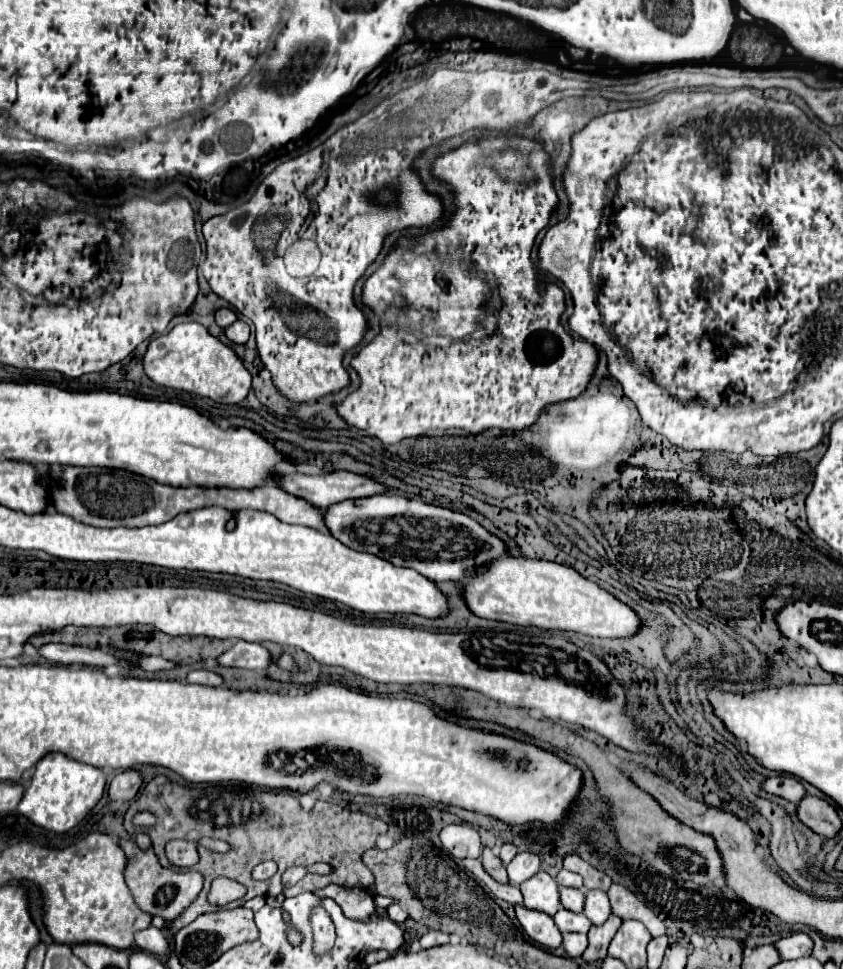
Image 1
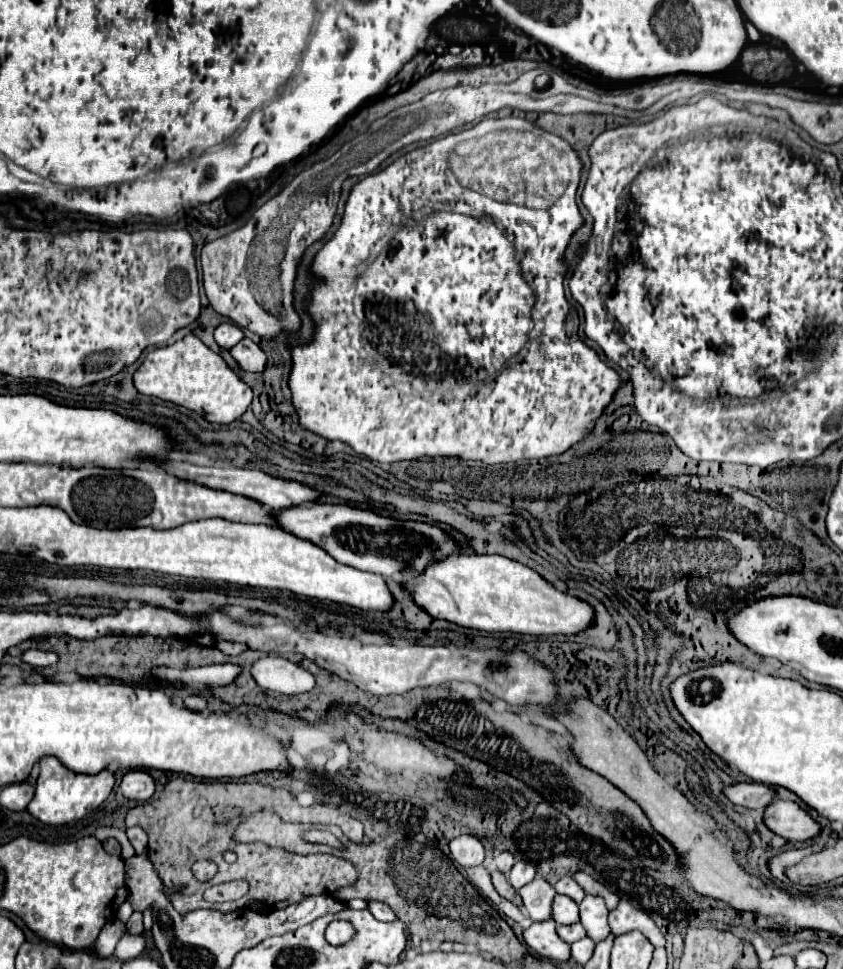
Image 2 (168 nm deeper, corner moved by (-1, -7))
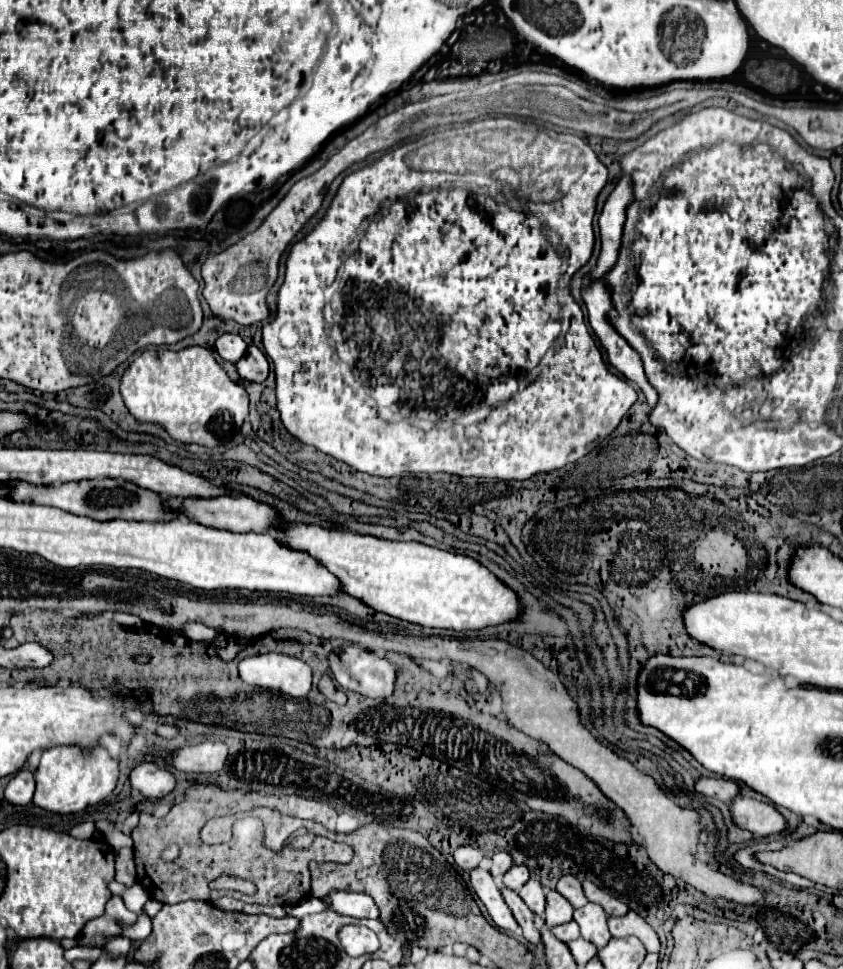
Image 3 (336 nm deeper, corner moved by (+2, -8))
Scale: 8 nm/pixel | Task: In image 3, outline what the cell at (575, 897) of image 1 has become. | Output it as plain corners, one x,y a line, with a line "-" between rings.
556,890
548,892
548,896
546,896
546,912
544,912
544,922
546,922
548,928
570,922
572,912
574,912
572,904
562,894
558,894

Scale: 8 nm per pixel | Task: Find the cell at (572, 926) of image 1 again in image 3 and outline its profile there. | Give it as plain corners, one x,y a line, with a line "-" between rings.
572,920
572,922
568,922
568,924
560,924
560,926
554,926
552,928
552,934
558,938
558,940
562,940
562,942
572,942
572,940
576,940
578,936
580,936
580,930
578,930
578,924

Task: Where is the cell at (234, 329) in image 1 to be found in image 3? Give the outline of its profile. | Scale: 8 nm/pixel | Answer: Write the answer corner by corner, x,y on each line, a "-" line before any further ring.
248,346
246,354
236,362
236,370
242,380
248,382
264,382
268,378
268,360
256,346

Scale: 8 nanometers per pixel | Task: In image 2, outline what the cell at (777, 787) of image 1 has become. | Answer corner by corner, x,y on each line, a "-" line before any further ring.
733,783
723,787
723,795
733,803
747,809
765,809
775,799
771,787
763,783

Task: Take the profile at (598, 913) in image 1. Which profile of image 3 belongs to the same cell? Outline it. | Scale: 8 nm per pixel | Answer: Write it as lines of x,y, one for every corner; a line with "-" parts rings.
588,902
586,906
574,910
574,920
580,926
582,938
590,940
598,948
604,948
608,944
610,932
606,926
606,912
602,910
602,906

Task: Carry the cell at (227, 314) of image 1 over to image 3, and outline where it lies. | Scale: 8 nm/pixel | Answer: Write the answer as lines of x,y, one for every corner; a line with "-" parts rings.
222,334
218,340
216,340
216,352
224,358
224,360
230,360
230,362
236,362
240,360
240,356
246,352
246,342
238,336
238,334

